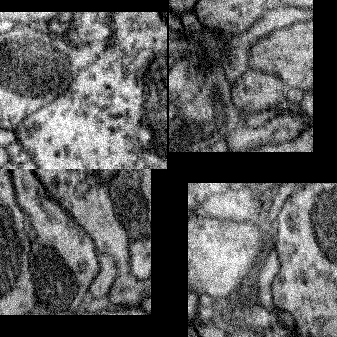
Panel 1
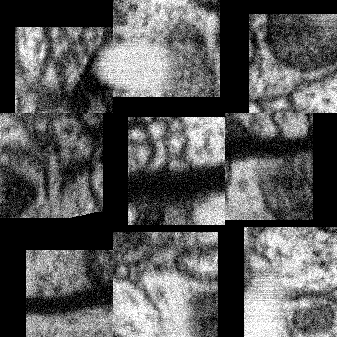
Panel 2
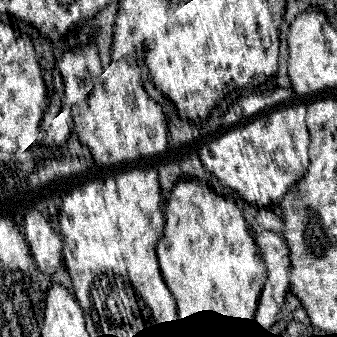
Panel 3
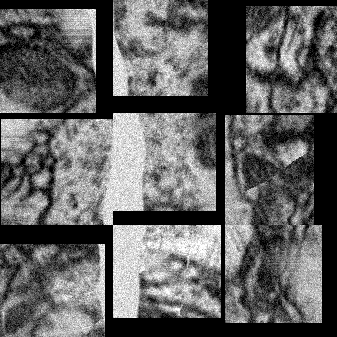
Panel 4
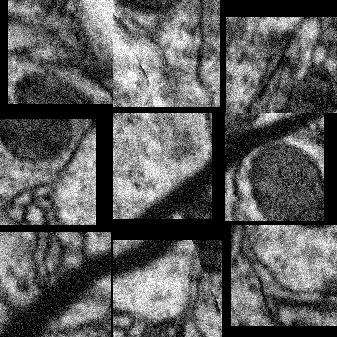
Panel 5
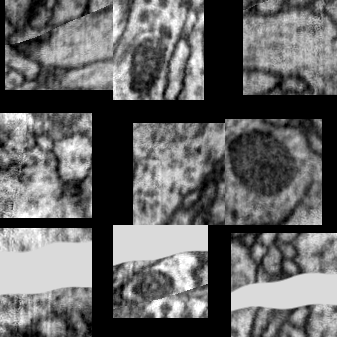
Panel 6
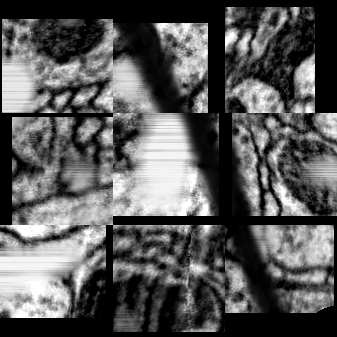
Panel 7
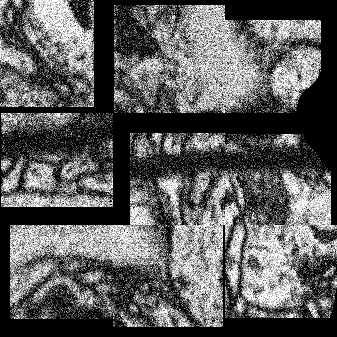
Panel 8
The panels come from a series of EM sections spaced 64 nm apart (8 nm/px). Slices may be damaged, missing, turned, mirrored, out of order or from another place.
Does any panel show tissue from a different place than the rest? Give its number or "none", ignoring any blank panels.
3

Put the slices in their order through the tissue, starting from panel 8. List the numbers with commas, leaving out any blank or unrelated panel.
8, 7, 6, 5, 4, 2, 1

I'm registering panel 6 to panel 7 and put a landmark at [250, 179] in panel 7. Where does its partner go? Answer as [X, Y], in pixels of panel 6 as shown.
[171, 32]

